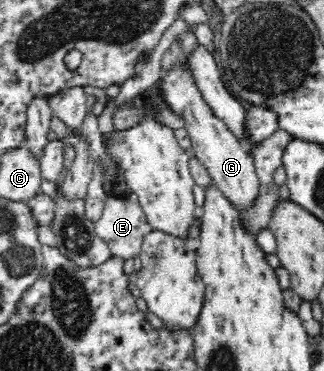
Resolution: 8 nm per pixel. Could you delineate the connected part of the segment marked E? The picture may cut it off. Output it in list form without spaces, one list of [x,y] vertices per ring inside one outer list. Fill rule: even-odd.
[[[132,193],[128,197],[125,195],[107,195],[105,197],[103,212],[101,218],[94,223],[96,234],[107,242],[109,246],[110,253],[112,255],[119,255],[123,259],[127,260],[130,258],[138,259],[139,250],[141,249],[143,240],[147,237],[147,234],[150,234],[153,231],[151,223],[147,220],[147,215],[143,211],[141,203],[135,198],[135,195]]]

